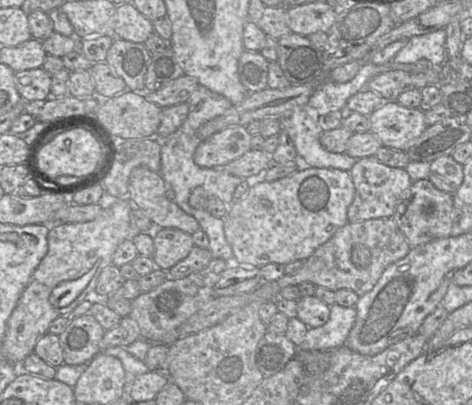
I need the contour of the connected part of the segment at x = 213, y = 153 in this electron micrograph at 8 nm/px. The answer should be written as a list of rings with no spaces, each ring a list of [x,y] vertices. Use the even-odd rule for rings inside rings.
[[[244,126],[227,127],[201,141],[194,162],[204,168],[221,168],[251,150],[251,138]]]

